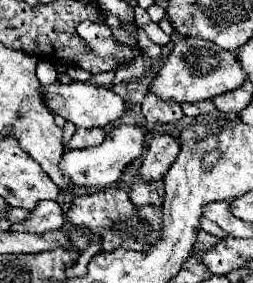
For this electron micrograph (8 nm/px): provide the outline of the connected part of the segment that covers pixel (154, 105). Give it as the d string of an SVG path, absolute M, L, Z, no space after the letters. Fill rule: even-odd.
M147 93L141 111L149 123L175 123L183 117L181 105L177 101L161 101L155 93Z

